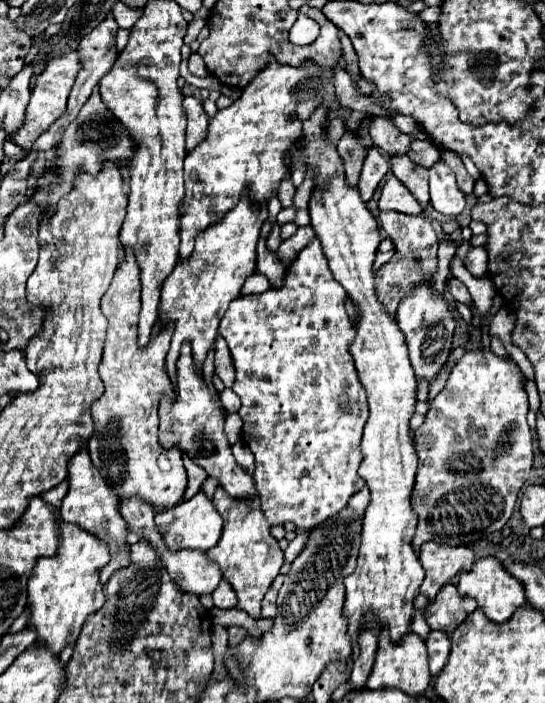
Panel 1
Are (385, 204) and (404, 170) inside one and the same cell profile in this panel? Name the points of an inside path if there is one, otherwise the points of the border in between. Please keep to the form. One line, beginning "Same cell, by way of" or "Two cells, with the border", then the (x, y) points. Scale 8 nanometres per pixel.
Two cells, with the border (393, 176), (408, 188), (408, 191), (416, 198), (416, 201), (418, 201), (425, 212)

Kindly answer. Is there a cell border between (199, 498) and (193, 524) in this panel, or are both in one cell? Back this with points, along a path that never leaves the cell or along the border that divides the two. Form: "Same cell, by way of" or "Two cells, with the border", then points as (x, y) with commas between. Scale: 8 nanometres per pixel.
Same cell, by way of (199, 510)

